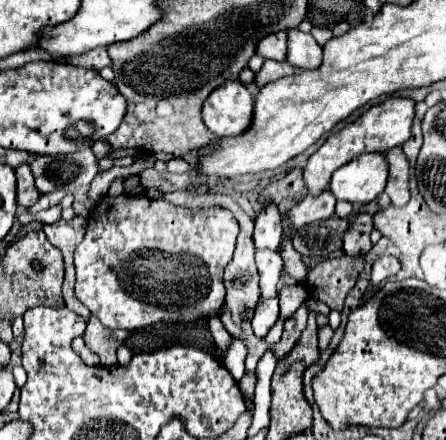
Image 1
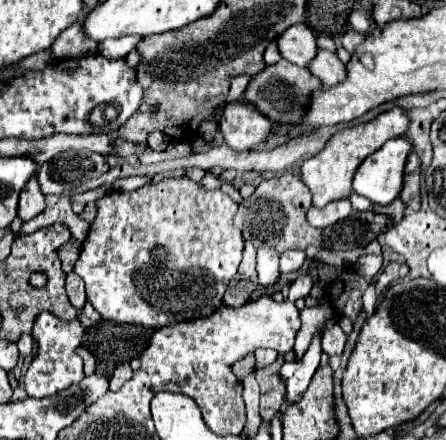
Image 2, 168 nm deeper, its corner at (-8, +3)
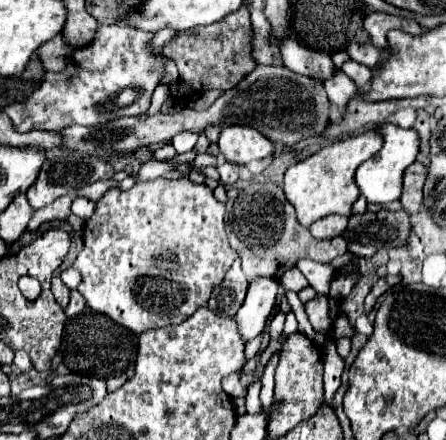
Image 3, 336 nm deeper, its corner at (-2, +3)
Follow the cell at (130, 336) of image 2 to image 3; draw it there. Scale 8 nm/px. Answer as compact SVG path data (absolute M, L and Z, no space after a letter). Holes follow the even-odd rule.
M86 308L84 312L68 318L60 352L62 352L64 364L72 372L108 380L108 378L118 376L118 374L122 374L134 366L136 348L138 348L136 340L138 340L138 336L134 332L130 332L124 326L112 322L110 318Z

